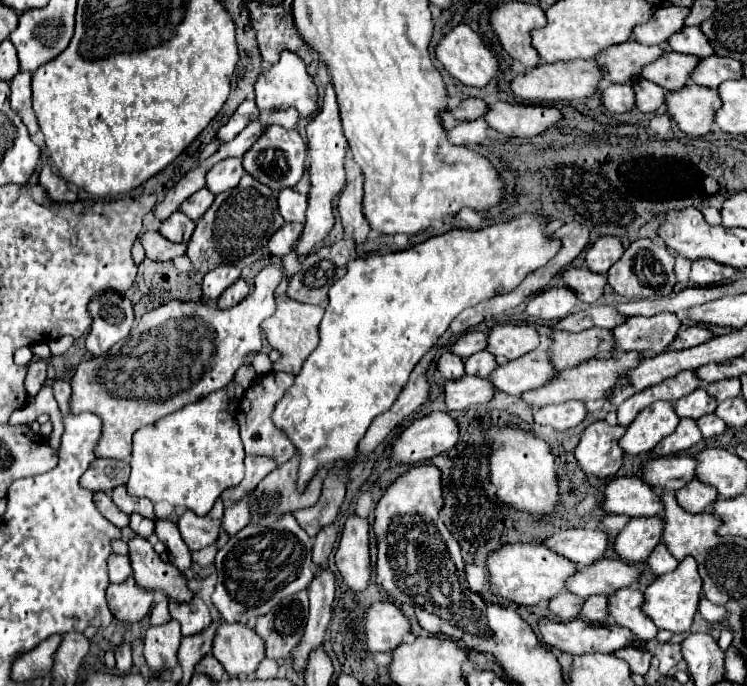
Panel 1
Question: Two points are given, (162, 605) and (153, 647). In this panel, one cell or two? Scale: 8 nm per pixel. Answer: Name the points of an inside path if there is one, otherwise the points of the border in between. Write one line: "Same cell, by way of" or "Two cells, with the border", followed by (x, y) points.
Two cells, with the border (151, 626), (155, 627), (158, 625), (164, 625), (164, 623), (168, 623), (168, 621), (171, 621), (172, 619)

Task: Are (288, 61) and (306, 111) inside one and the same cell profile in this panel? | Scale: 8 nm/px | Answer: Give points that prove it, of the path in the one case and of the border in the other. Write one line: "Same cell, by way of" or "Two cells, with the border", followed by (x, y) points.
Same cell, by way of (300, 86)

